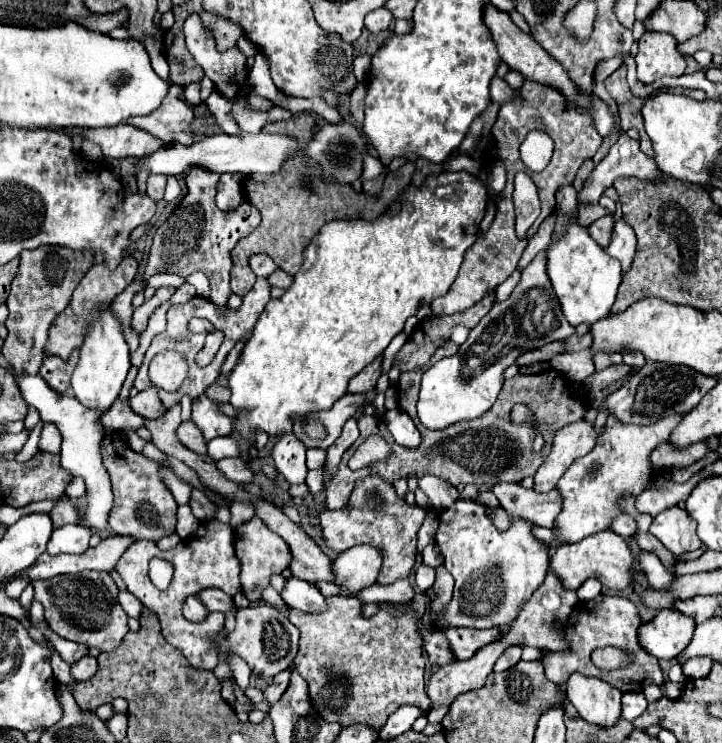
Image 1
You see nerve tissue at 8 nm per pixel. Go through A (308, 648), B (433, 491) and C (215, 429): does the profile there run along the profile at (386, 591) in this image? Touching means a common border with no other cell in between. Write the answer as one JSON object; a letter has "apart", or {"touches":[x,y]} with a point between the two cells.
{"A":{"touches":[387,601]},"B":"apart","C":"apart"}

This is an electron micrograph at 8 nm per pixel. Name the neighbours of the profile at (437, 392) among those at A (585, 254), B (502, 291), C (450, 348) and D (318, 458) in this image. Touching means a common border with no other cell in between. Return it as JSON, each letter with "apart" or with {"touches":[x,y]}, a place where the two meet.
{"A":{"touches":[546,270]},"B":{"touches":[512,290]},"C":{"touches":[450,356]},"D":"apart"}

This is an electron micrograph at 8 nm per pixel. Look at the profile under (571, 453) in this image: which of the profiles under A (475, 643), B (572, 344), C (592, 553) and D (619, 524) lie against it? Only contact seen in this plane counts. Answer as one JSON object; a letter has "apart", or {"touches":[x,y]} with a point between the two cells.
{"A":"apart","B":"apart","C":"apart","D":"apart"}

